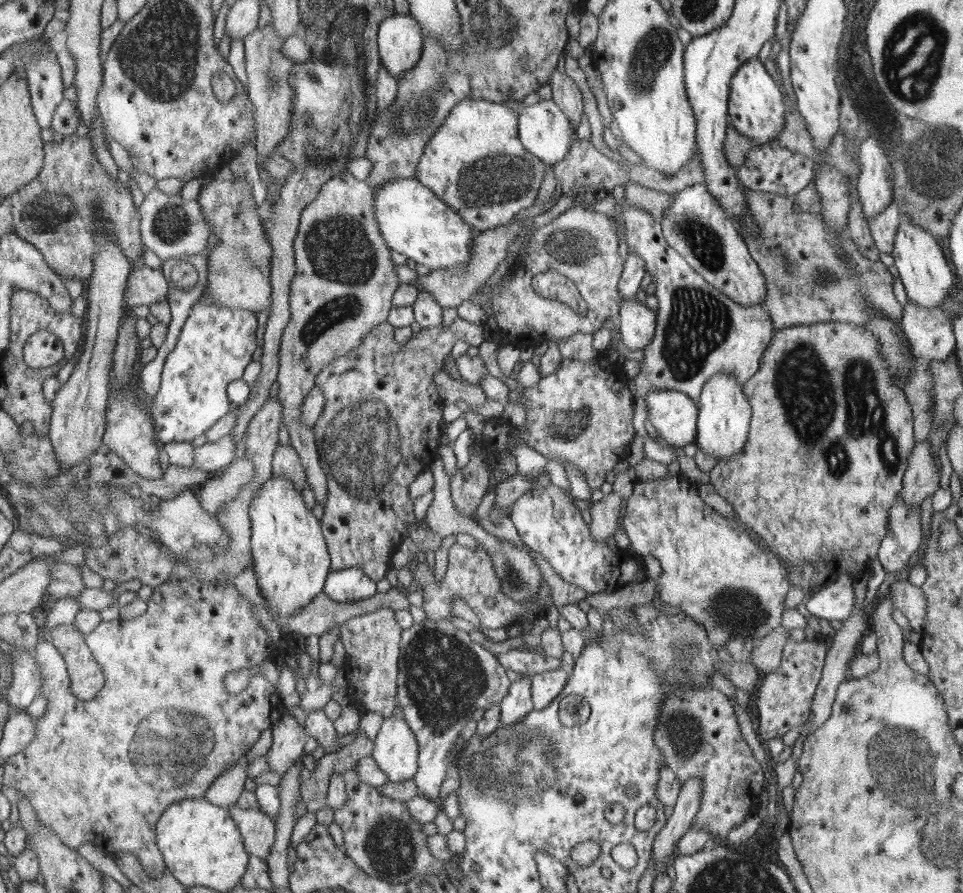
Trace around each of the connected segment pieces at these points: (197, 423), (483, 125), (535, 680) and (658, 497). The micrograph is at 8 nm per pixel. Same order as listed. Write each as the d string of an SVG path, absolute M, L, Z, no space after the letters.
M206 292L199 302L194 304L180 330L176 347L166 357L161 383L150 406L160 444L194 440L205 434L206 430L212 428L230 410L226 388L234 380L244 380L244 372L248 372L248 364L252 364L252 356L256 356L256 332L260 332L260 320L257 320L256 315L242 309L222 309Z
M463 100L436 131L417 165L415 178L460 212L480 233L504 227L516 220L520 212L528 212L528 208L538 204L536 200L540 200L540 192L544 192L544 184L548 184L548 168L553 168L553 164L546 164L524 146L519 136L519 115L520 110L515 111L496 101Z
M562 668L532 675L530 684L533 708L546 708L562 692L568 679L568 672Z
M684 476L636 482L633 493L626 498L622 528L634 552L656 557L662 572L656 579L658 598L669 606L681 606L686 613L709 632L713 645L723 645L730 637L761 639L772 629L780 627L784 600L791 584L788 572L776 556L755 544L747 532L723 517L698 495L697 485Z

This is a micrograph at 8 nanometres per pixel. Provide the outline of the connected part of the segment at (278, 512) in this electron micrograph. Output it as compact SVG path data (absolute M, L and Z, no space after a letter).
M274 473L271 478L261 486L259 491L255 492L254 499L251 500L250 508L251 517L251 555L253 556L253 564L256 576L258 577L258 586L261 588L262 594L265 596L269 607L279 617L289 617L295 613L300 607L308 604L318 593L323 591L326 586L327 576L331 570L331 553L327 547L327 540L324 540L324 524L320 522L315 515L312 514L312 509L308 509L304 503L302 493L296 488L295 484L286 477L277 477Z

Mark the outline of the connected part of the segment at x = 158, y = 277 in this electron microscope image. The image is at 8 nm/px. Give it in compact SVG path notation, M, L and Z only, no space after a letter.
M137 266L131 270L124 292L124 302L128 307L160 303L168 300L168 281L162 270Z

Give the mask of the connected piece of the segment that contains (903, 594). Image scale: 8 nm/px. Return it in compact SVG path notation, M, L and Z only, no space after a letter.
M907 579L893 580L889 586L893 606L904 613L911 628L921 633L925 629L926 597L921 587L912 585Z

